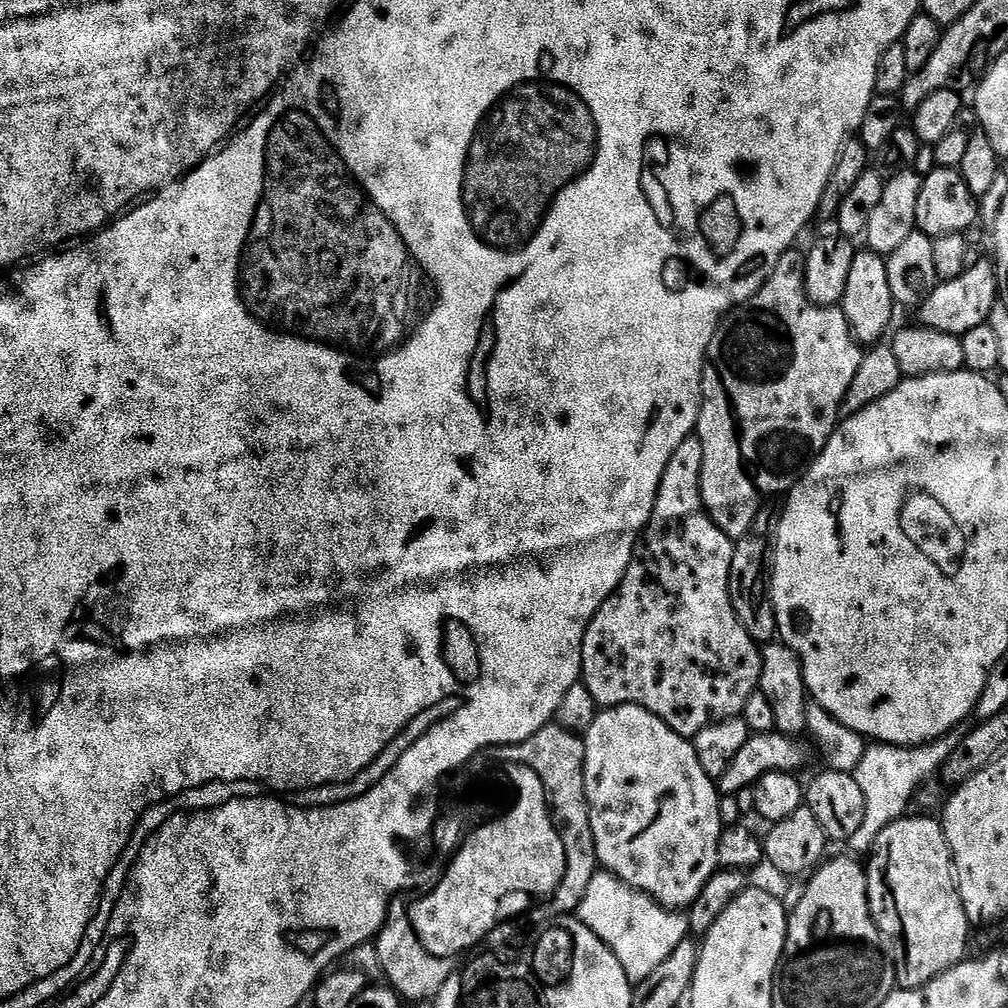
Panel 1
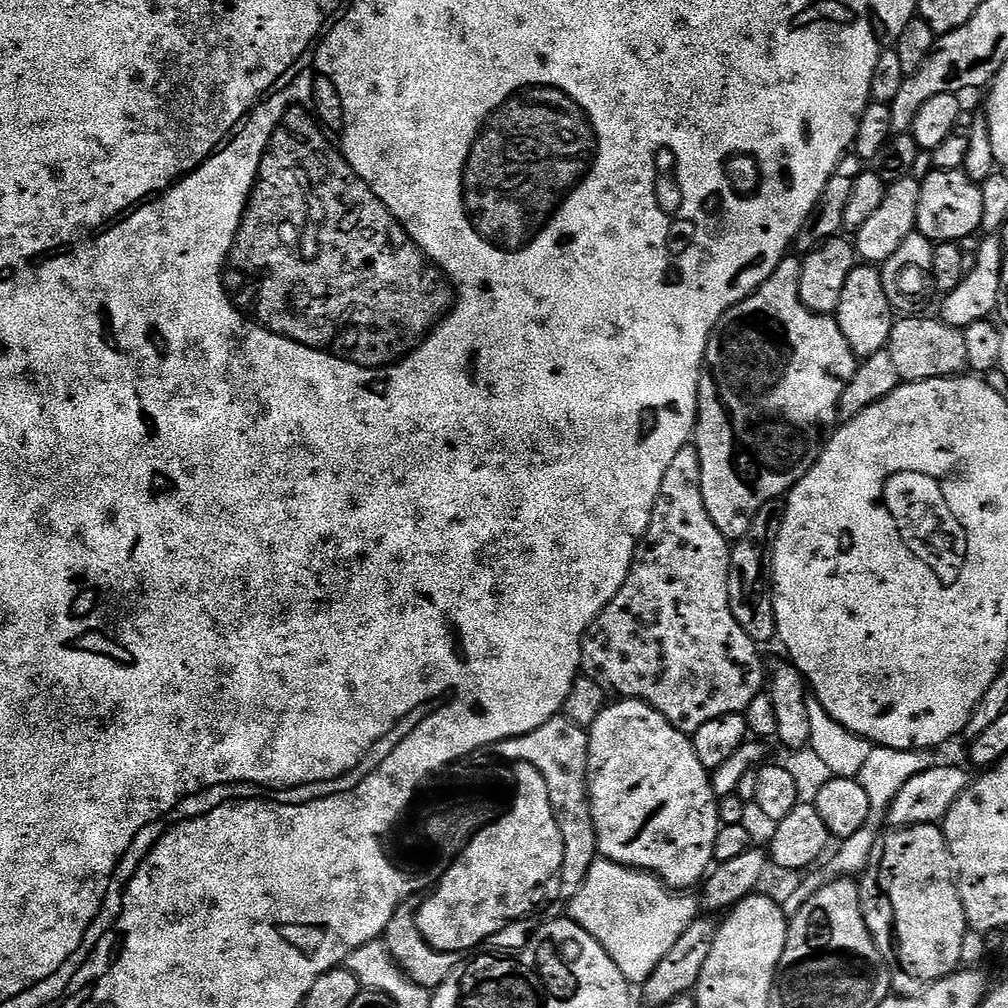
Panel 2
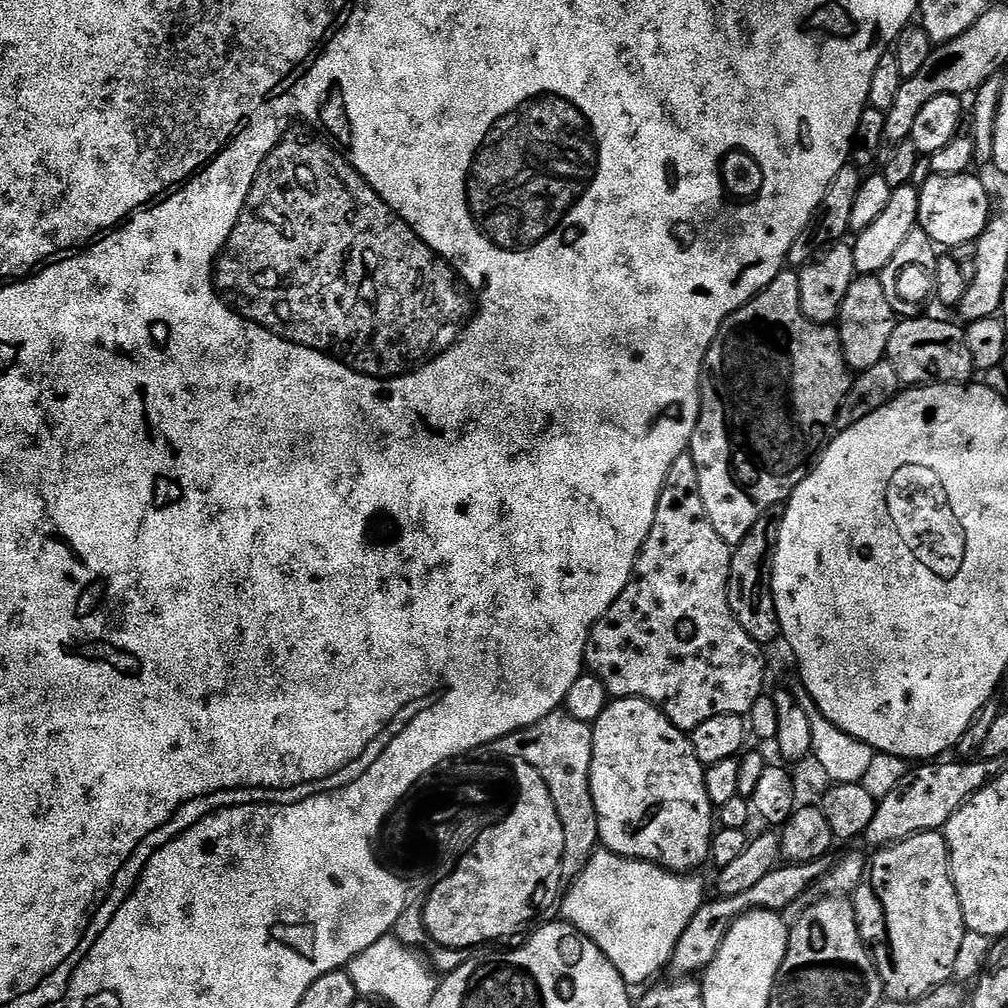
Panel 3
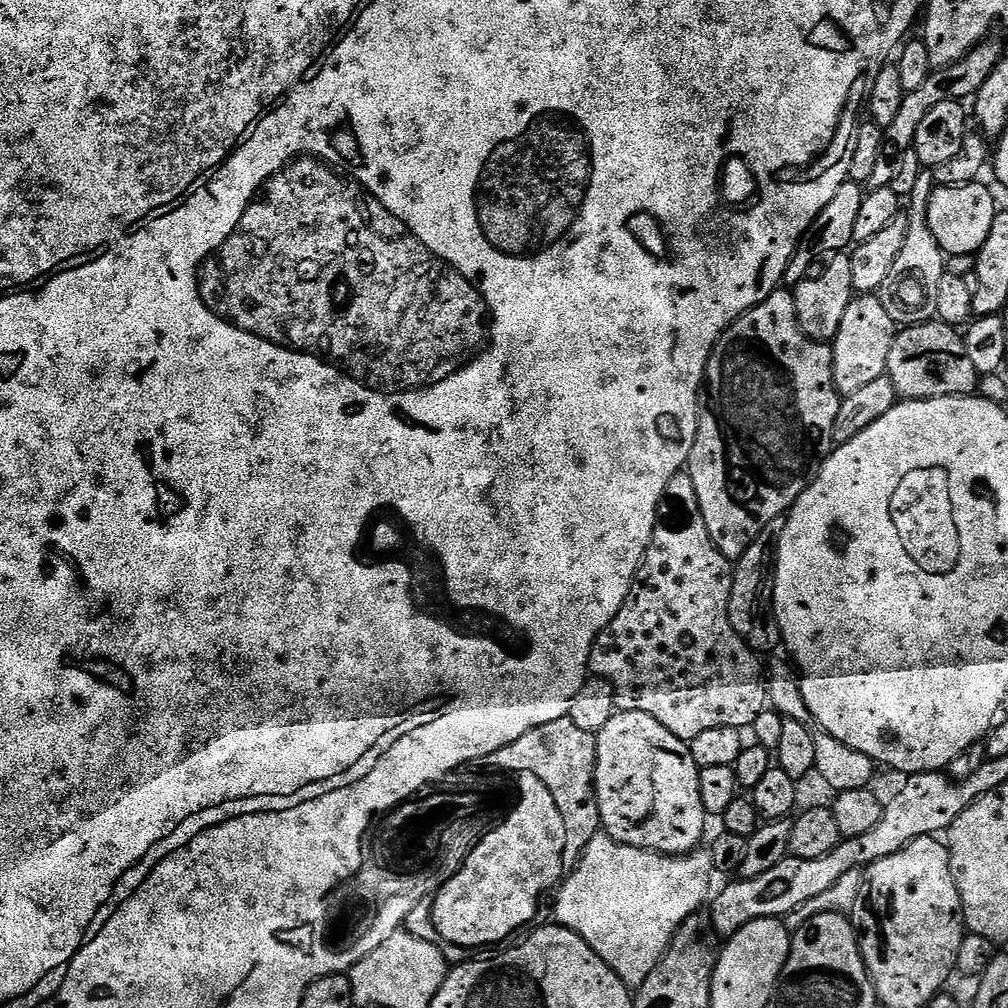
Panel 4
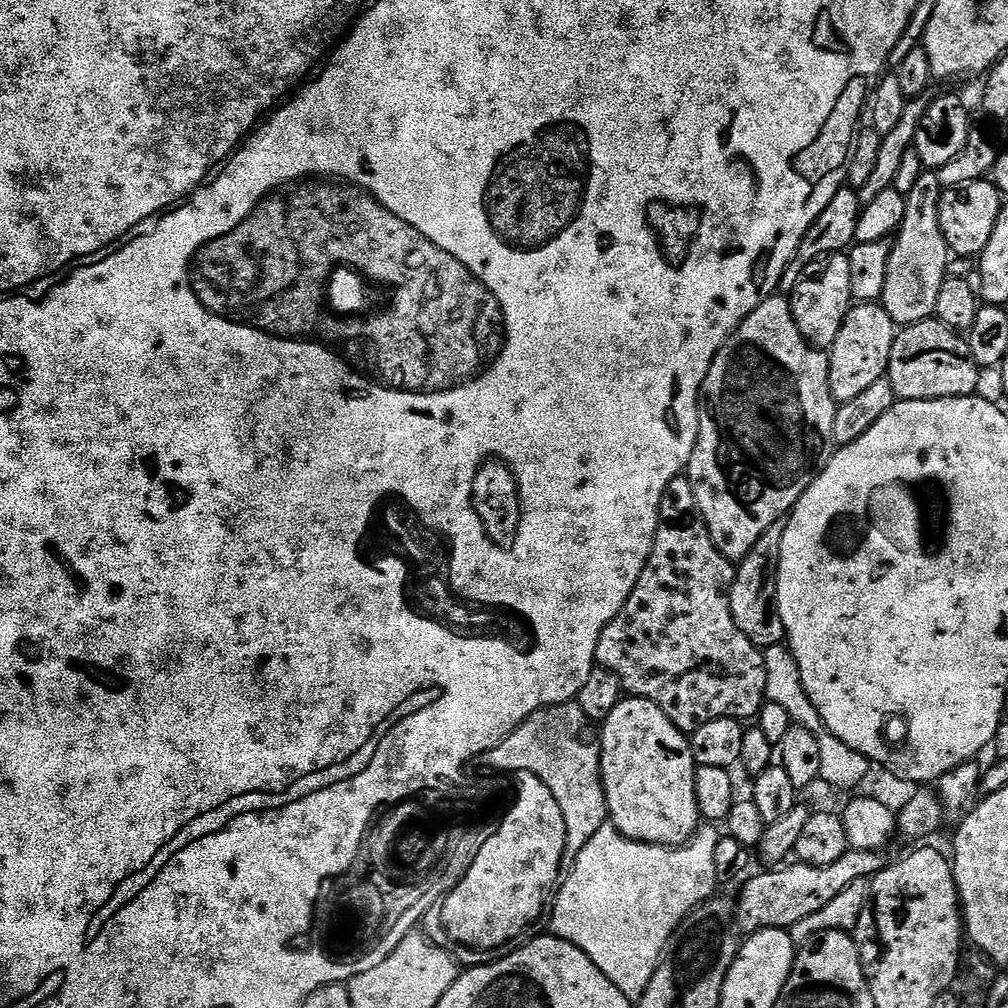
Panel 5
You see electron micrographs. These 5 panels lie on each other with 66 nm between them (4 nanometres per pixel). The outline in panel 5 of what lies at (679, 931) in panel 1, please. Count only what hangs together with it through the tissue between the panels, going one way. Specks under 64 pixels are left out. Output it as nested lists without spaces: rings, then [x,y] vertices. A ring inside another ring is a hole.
[[[612,823],[602,826],[602,830],[598,830],[598,834],[594,834],[594,838],[590,838],[590,842],[586,842],[586,846],[571,861],[572,873],[568,877],[563,877],[562,883],[559,885],[560,893],[556,896],[556,905],[551,905],[550,916],[552,912],[552,928],[551,931],[555,935],[561,936],[564,940],[570,942],[574,946],[578,946],[583,952],[589,956],[594,962],[594,966],[598,966],[598,970],[602,970],[602,974],[606,974],[606,978],[610,978],[610,982],[614,982],[614,986],[618,986],[618,990],[622,990],[622,994],[626,994],[626,998],[630,1001],[639,1001],[643,992],[650,986],[650,982],[654,978],[656,968],[660,964],[660,957],[664,954],[664,949],[668,947],[668,940],[676,932],[676,927],[692,913],[702,901],[710,899],[717,891],[718,881],[716,871],[714,870],[714,846],[718,846],[721,838],[719,831],[715,832],[715,827],[704,826],[697,831],[696,835],[686,844],[681,844],[674,848],[666,848],[663,844],[640,844],[637,840],[627,840],[624,835],[617,832]]]

